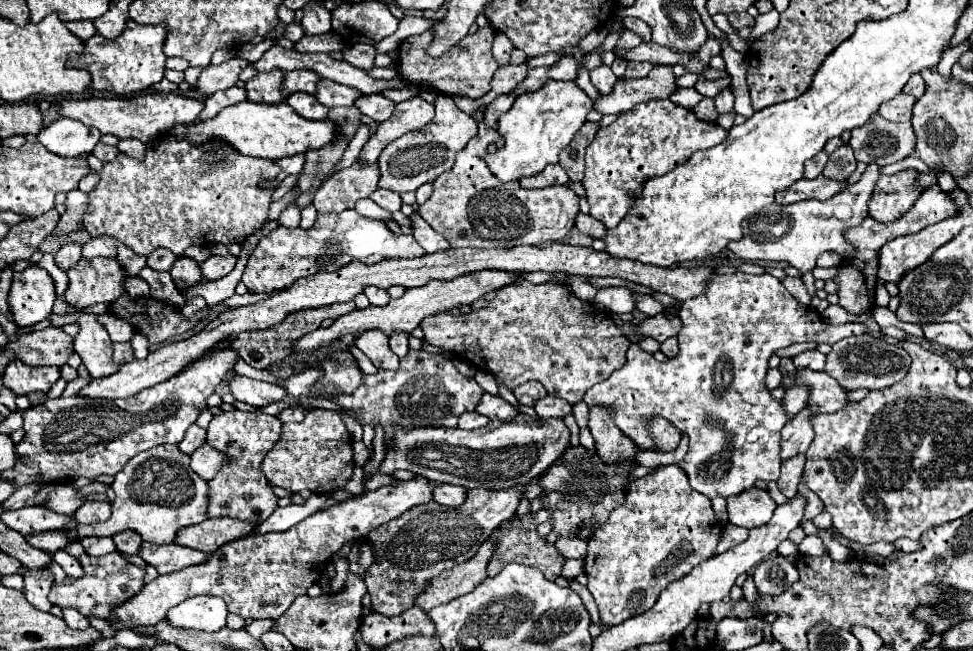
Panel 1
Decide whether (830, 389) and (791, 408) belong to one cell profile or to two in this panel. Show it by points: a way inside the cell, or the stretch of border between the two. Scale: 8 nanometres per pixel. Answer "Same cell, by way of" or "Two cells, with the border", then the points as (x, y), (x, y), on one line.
Two cells, with the border (786, 390), (789, 387), (793, 387), (793, 385), (805, 384), (808, 388), (810, 388), (810, 395), (808, 401), (806, 402), (806, 406)

